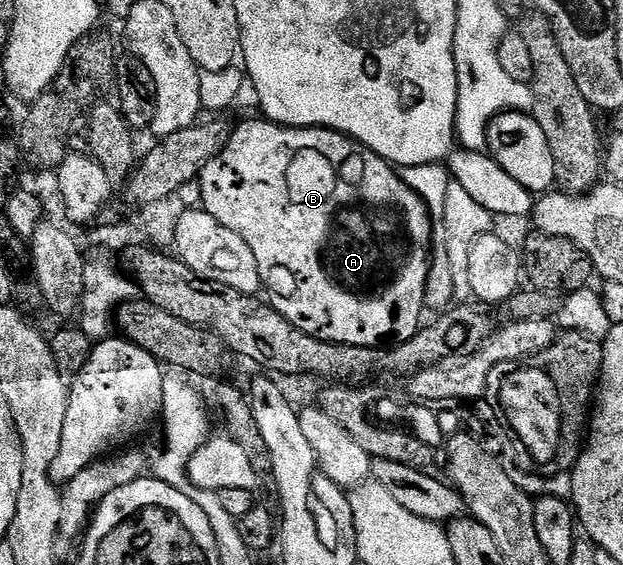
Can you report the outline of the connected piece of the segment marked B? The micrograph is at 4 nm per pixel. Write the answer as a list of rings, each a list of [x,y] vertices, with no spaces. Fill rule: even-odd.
[[[263,117],[240,122],[238,126],[232,130],[229,141],[223,146],[222,151],[209,161],[209,165],[205,165],[202,175],[197,180],[197,188],[199,187],[200,193],[203,194],[204,209],[227,230],[224,232],[241,237],[241,241],[245,241],[245,245],[249,245],[249,249],[253,249],[253,257],[257,257],[259,275],[263,278],[263,287],[275,294],[269,299],[275,311],[281,313],[281,317],[289,320],[294,327],[301,329],[301,333],[309,333],[309,337],[317,337],[321,341],[330,343],[344,343],[354,347],[379,347],[380,345],[404,343],[413,338],[424,322],[426,285],[430,275],[432,257],[431,215],[421,196],[405,183],[400,172],[386,159],[373,153],[366,145],[357,142],[351,136],[343,135],[340,131],[331,131],[327,127],[285,127]],[[331,215],[335,215],[335,219],[339,219],[339,223],[343,223],[343,215],[359,215],[359,223],[363,223],[363,215],[371,215],[371,219],[375,219],[375,243],[379,243],[379,259],[387,259],[387,263],[391,263],[391,267],[395,267],[395,279],[391,279],[391,283],[387,283],[387,287],[383,287],[383,291],[379,291],[379,299],[360,302],[355,300],[354,296],[347,295],[346,291],[335,287],[335,284],[328,282],[327,276],[324,275],[322,266],[319,264],[318,255],[323,238],[326,238],[327,224],[331,223]]]

